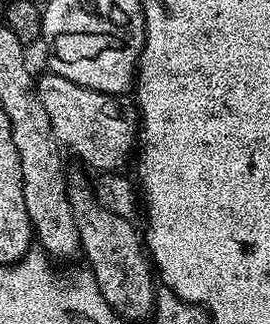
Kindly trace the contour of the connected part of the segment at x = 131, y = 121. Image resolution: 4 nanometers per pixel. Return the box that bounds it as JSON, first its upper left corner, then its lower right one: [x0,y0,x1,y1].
[37,72,141,172]

